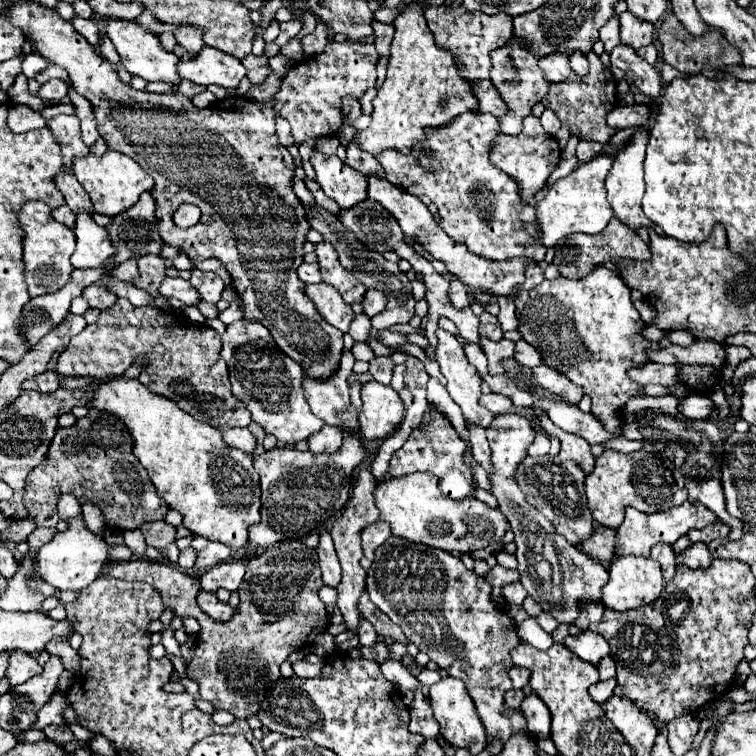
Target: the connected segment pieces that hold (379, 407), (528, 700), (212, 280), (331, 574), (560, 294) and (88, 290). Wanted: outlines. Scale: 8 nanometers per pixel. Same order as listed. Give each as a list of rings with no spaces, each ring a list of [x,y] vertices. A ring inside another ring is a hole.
[[[366,382],[362,386],[362,410],[358,414],[360,432],[366,440],[384,440],[402,424],[404,404],[392,386]]]
[[[536,694],[526,696],[520,710],[524,712],[524,716],[528,720],[528,730],[530,730],[532,738],[536,738],[536,740],[550,738],[550,712]]]
[[[194,268],[190,282],[194,284],[194,288],[198,290],[198,294],[200,294],[200,298],[202,298],[204,302],[216,304],[216,302],[222,298],[224,282],[222,282],[222,278],[216,276],[214,272],[202,272],[202,270]]]
[[[328,532],[320,534],[320,546],[318,546],[318,556],[320,556],[320,568],[322,568],[322,580],[326,586],[336,588],[336,584],[340,582],[340,564],[338,564],[338,556],[334,552],[334,544],[332,544],[332,536]]]
[[[598,266],[582,280],[544,280],[528,296],[514,300],[522,338],[538,350],[546,366],[562,372],[592,398],[592,414],[610,432],[622,432],[622,408],[630,398],[644,396],[644,386],[634,382],[628,370],[648,364],[648,348],[658,348],[658,342],[642,336],[646,324],[632,306],[630,288],[612,270]]]
[[[96,282],[96,284],[90,284],[82,290],[82,296],[84,300],[90,304],[90,308],[98,308],[98,310],[104,310],[104,308],[112,308],[118,300],[116,294],[112,294],[102,282]]]

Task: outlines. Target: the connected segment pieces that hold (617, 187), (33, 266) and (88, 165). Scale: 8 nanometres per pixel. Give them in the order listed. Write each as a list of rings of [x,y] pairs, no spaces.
[[[640,128],[630,144],[616,156],[614,160],[614,166],[606,178],[606,188],[608,188],[608,202],[614,210],[614,216],[626,224],[628,228],[632,230],[640,230],[642,226],[652,226],[652,222],[644,216],[642,208],[640,208],[640,202],[642,202],[642,196],[644,196],[644,168],[642,168],[642,162],[644,162],[644,152],[646,152],[646,144],[648,144],[648,132],[646,128]]]
[[[26,202],[20,212],[20,226],[26,232],[24,238],[24,264],[26,264],[26,284],[30,296],[42,296],[58,292],[58,288],[66,286],[74,266],[70,264],[70,256],[74,254],[74,232],[64,224],[58,224],[50,216],[50,208],[44,202]]]
[[[106,152],[102,158],[96,158],[92,154],[84,158],[76,158],[72,172],[88,192],[94,212],[104,216],[118,216],[126,212],[138,202],[140,194],[150,192],[154,188],[154,180],[130,156],[120,152]]]

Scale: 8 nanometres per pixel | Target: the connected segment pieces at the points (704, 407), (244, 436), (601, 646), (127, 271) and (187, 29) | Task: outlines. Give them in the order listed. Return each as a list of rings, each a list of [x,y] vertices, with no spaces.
[[[688,394],[682,398],[680,402],[680,412],[686,416],[686,418],[696,418],[696,420],[706,420],[710,418],[710,414],[716,410],[714,402],[706,396],[706,394]]]
[[[234,428],[234,430],[226,430],[224,434],[224,440],[226,444],[230,444],[232,448],[240,448],[244,452],[254,452],[256,448],[256,438],[254,434],[248,430],[248,428]]]
[[[590,630],[580,632],[578,636],[566,636],[562,638],[562,644],[570,648],[574,654],[578,654],[578,658],[588,660],[590,664],[598,664],[608,654],[606,640]]]
[[[128,260],[128,262],[120,264],[118,268],[114,268],[114,272],[110,272],[110,276],[112,276],[114,280],[132,282],[132,280],[136,280],[136,276],[138,276],[138,266],[136,266],[134,260]]]
[[[182,24],[174,34],[176,34],[176,42],[178,42],[180,46],[184,46],[190,54],[198,54],[198,52],[206,46],[206,42],[202,40],[202,32],[198,32],[194,26]]]

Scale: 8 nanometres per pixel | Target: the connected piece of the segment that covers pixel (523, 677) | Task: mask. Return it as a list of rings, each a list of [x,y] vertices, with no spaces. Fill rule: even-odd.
[[[512,666],[510,672],[508,672],[508,676],[510,676],[514,688],[522,688],[522,686],[526,686],[528,680],[530,680],[530,670],[520,668],[520,666]]]

